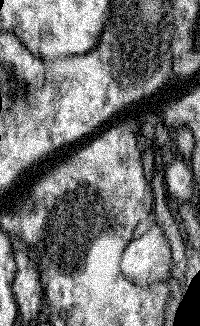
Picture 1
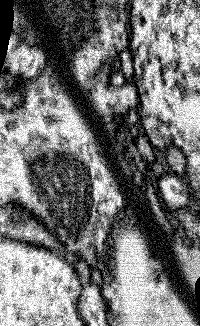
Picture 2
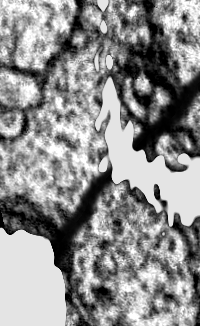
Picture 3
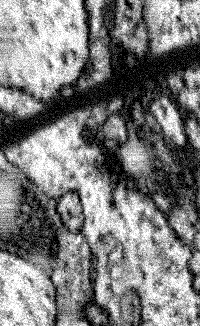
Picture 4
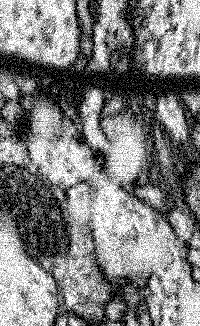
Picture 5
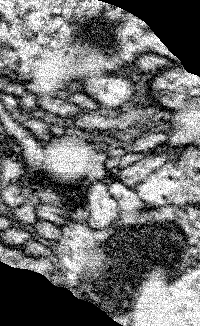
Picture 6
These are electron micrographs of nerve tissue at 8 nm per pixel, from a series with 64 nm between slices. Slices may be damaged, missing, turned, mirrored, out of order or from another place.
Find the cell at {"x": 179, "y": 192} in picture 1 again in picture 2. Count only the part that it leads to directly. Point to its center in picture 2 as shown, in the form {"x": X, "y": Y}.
{"x": 172, "y": 189}

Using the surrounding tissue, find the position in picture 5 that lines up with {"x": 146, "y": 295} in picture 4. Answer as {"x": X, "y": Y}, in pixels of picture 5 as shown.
{"x": 152, "y": 289}

